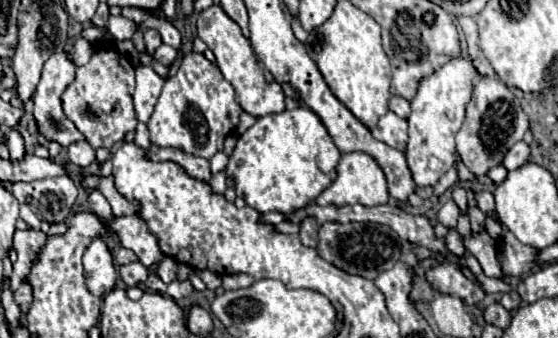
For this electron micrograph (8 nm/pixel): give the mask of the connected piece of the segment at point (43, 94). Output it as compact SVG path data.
M57 52L45 62L41 80L39 80L37 90L35 90L35 120L37 120L37 126L47 140L55 140L61 146L69 146L71 142L85 140L85 136L75 128L75 124L71 124L71 120L67 120L67 116L63 116L63 108L61 108L61 94L73 82L73 78L75 78L73 60L69 58L67 52Z

